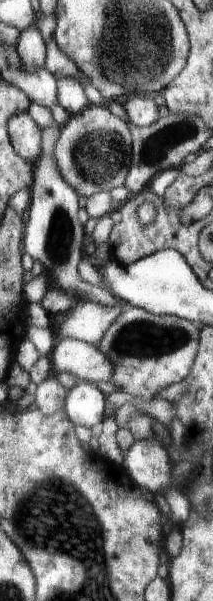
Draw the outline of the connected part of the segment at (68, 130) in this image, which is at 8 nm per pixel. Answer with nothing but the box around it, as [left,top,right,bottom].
[53,105,133,197]

